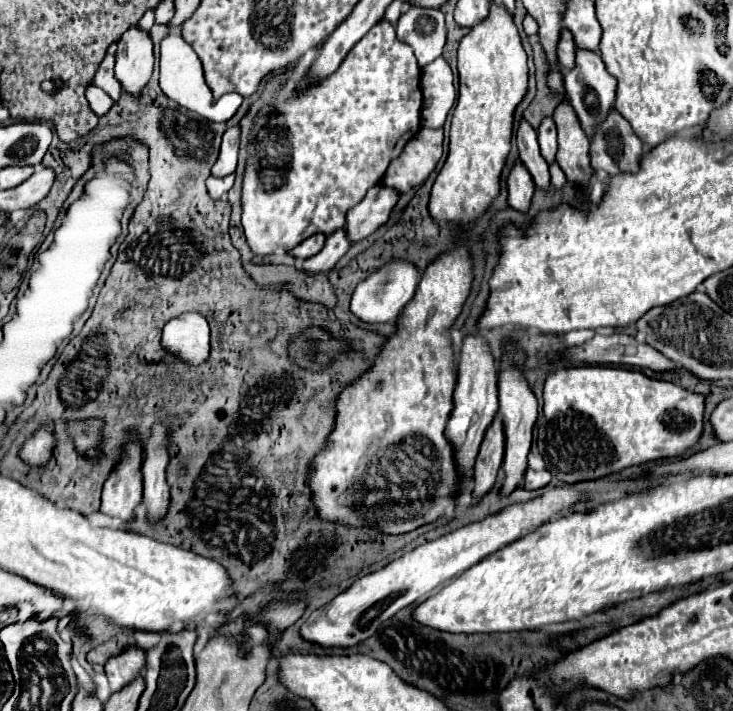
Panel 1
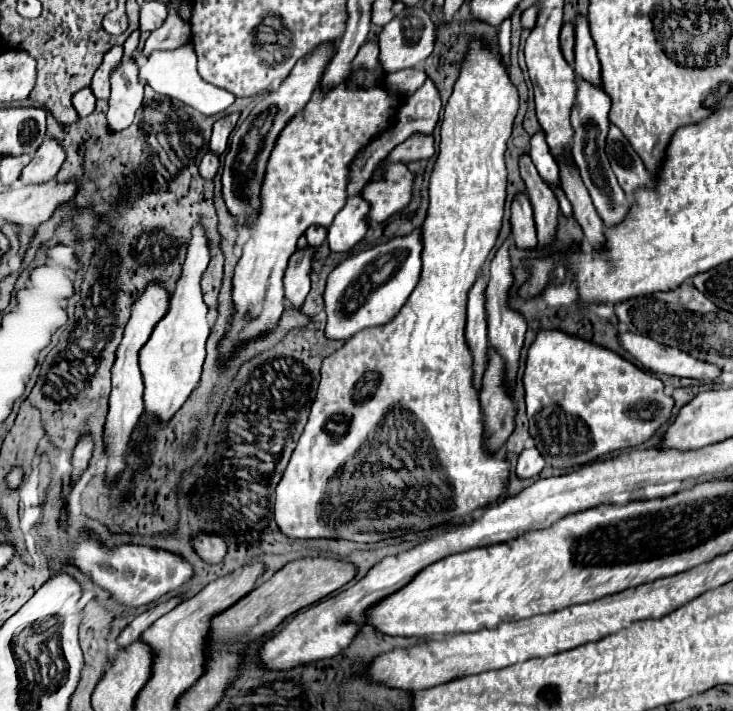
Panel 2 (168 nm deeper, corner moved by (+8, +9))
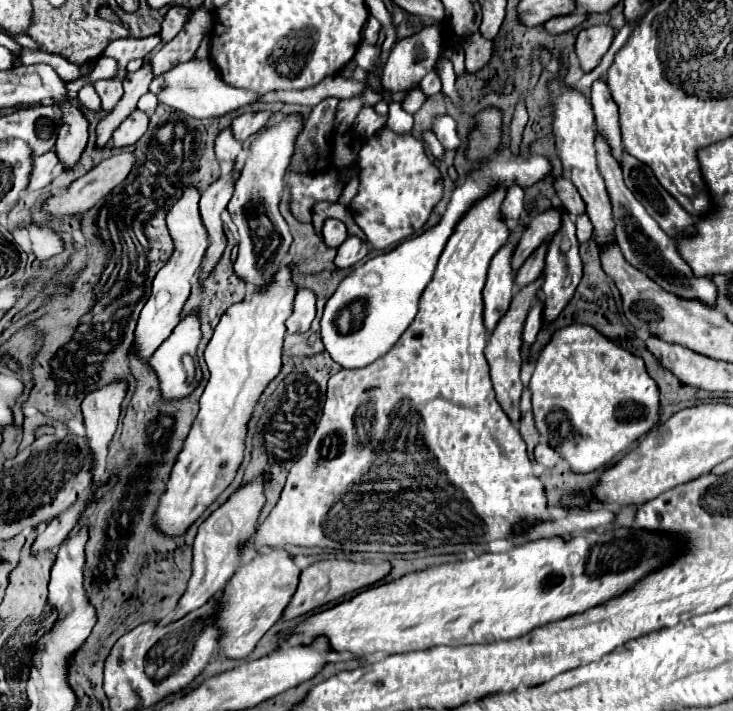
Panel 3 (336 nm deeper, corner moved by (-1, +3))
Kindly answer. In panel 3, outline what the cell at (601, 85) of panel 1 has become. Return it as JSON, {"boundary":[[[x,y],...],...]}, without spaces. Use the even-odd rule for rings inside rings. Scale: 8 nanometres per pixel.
{"boundary":[[[596,134],[596,160],[600,166],[600,174],[604,178],[610,202],[612,202],[612,220],[616,222],[616,242],[624,254],[624,258],[644,274],[648,274],[652,280],[656,280],[664,290],[682,296],[682,298],[698,298],[704,304],[716,302],[716,286],[710,278],[696,278],[692,270],[686,266],[686,262],[680,258],[676,244],[664,230],[654,222],[654,218],[646,212],[646,208],[636,200],[636,196],[628,190],[628,186],[622,180],[622,170],[616,158],[612,156],[608,142],[602,134]]]}

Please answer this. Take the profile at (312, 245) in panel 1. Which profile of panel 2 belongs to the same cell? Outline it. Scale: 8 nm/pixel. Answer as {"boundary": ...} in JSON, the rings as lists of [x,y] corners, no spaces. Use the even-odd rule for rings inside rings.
{"boundary":[[[311,226],[305,232],[309,246],[319,246],[327,238],[327,228],[325,226]]]}

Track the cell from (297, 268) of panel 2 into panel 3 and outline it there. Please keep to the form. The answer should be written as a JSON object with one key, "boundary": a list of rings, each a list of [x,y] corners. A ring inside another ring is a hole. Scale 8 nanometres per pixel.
{"boundary":[[[302,288],[296,294],[294,300],[294,312],[286,320],[286,328],[290,334],[294,332],[306,332],[316,318],[316,296],[310,288]]]}

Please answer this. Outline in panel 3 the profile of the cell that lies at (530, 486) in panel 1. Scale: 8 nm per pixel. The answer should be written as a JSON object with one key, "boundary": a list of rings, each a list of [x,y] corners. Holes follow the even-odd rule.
{"boundary":[[[538,444],[534,448],[534,460],[546,468],[552,468],[554,466],[554,460],[556,460],[556,452],[548,446],[548,444]]]}

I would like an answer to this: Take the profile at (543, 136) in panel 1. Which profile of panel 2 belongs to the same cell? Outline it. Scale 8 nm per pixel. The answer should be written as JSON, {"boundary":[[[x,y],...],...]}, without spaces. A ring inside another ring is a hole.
{"boundary":[[[543,132],[535,134],[531,138],[531,150],[529,150],[529,156],[539,172],[539,176],[551,184],[551,186],[561,186],[559,182],[559,164],[555,164],[555,158],[551,156],[549,148],[547,148],[547,142],[543,140]]]}

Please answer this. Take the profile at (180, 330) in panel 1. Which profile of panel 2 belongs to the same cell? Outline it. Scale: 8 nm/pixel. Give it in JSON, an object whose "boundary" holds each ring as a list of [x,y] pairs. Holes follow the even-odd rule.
{"boundary":[[[197,222],[191,230],[191,240],[187,244],[187,258],[183,262],[181,276],[177,280],[175,292],[169,302],[169,312],[155,326],[151,338],[139,352],[139,366],[145,380],[145,412],[155,412],[161,420],[169,420],[173,412],[181,408],[181,404],[189,398],[193,388],[199,384],[201,366],[205,360],[205,342],[209,336],[207,322],[207,306],[201,294],[201,276],[209,266],[211,250],[209,238],[201,222]]]}

